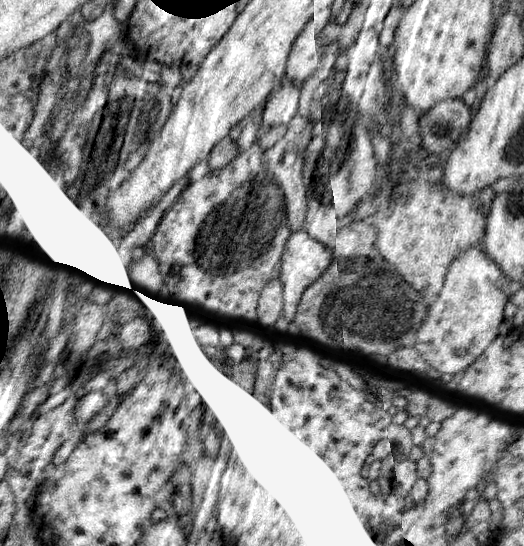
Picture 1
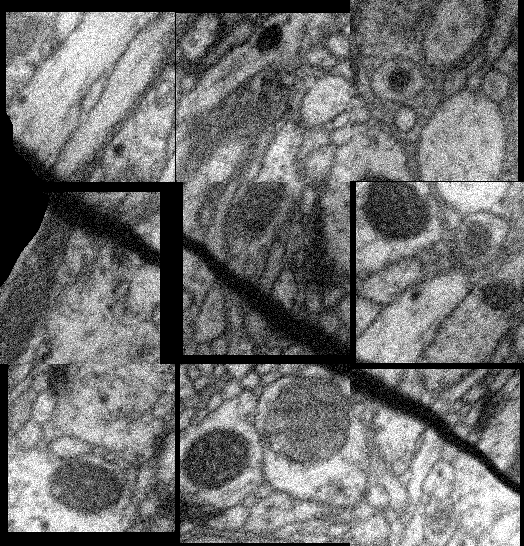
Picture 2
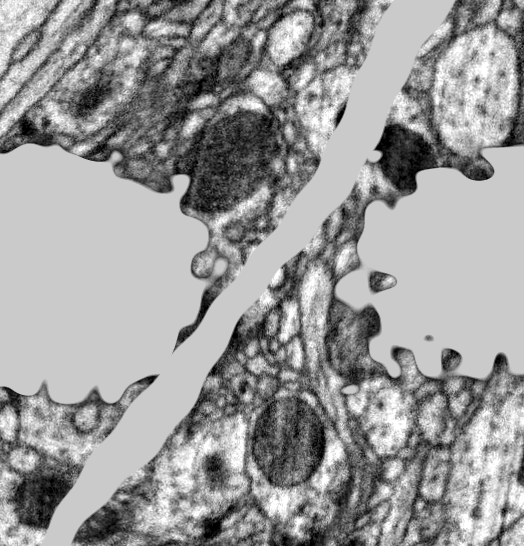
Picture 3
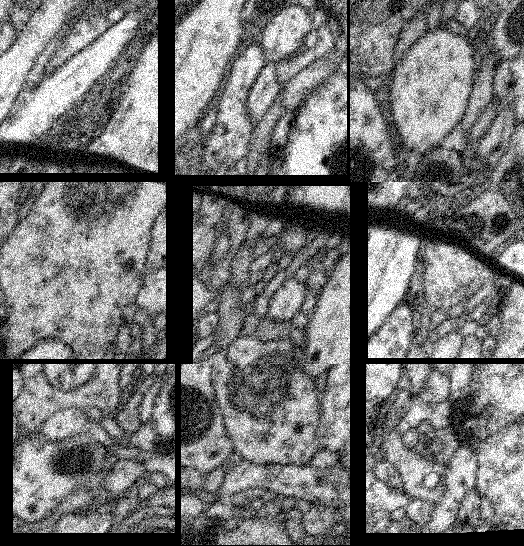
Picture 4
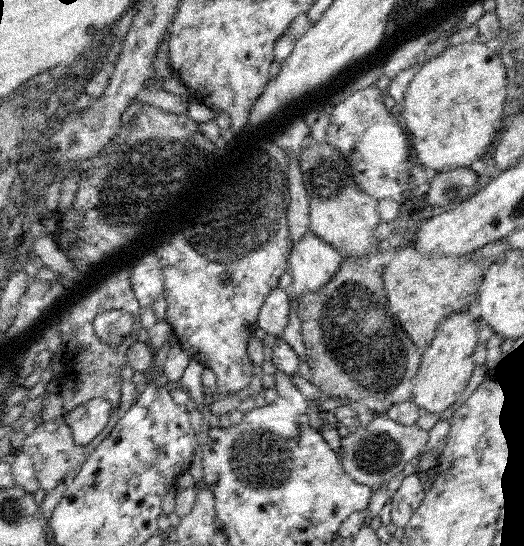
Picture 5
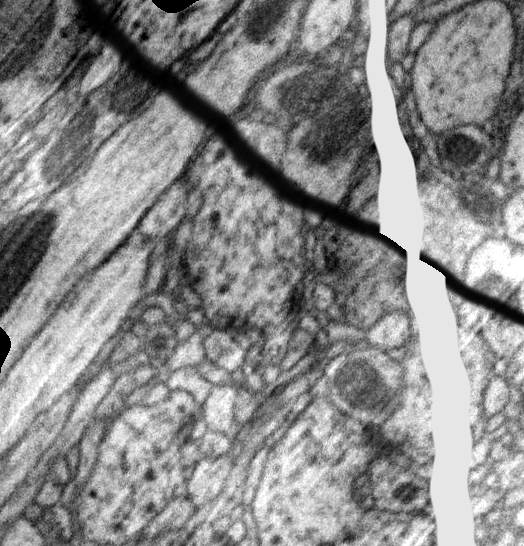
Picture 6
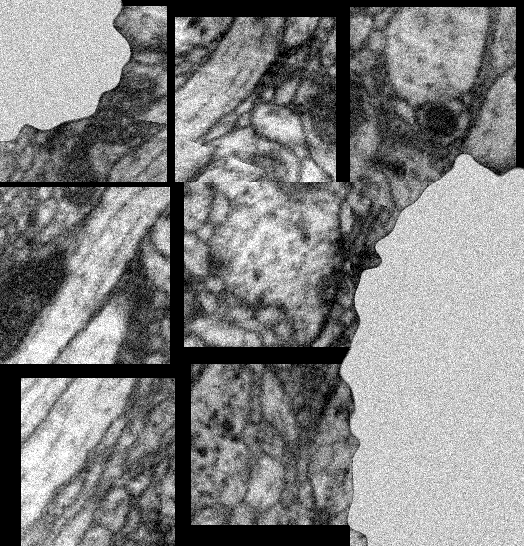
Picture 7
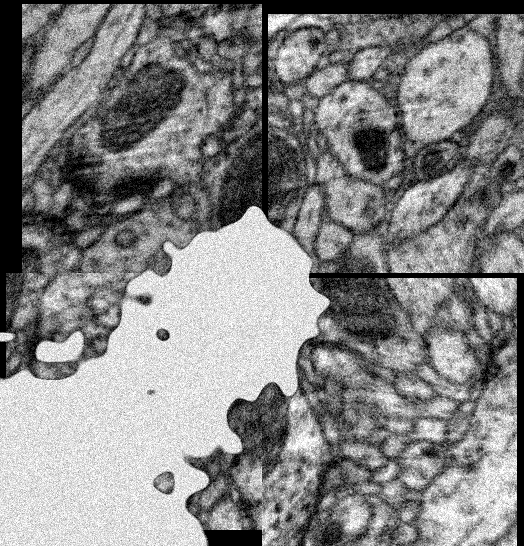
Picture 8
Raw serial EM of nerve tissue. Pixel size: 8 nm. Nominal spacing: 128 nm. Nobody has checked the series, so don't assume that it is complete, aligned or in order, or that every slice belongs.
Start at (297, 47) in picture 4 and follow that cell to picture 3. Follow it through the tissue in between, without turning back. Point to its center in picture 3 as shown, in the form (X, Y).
(291, 36)

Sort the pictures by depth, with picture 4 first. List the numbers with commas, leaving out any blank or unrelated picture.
4, 2, 3, 8, 5, 1, 7, 6

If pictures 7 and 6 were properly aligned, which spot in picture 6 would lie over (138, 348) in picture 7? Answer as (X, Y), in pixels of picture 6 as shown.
(124, 334)

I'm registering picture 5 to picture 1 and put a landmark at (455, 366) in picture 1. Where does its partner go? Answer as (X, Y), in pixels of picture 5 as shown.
(440, 410)

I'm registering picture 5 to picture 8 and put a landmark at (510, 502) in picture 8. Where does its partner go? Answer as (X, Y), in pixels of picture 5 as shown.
(475, 545)

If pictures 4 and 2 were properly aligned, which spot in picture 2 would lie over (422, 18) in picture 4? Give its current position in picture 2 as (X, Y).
(452, 93)

